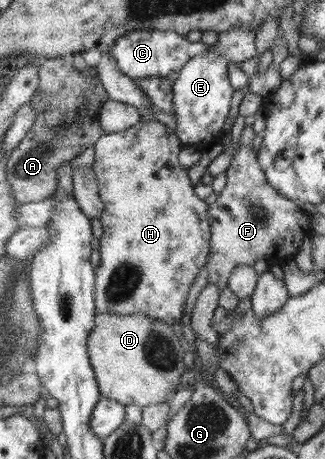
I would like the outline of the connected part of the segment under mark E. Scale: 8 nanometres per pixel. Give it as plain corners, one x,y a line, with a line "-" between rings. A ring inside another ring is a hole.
237,26
219,33
218,40
211,45
207,53
197,54
179,70
178,78
173,82
173,107
175,108
175,133
182,146
191,146
203,153
214,144
221,144
224,122
235,89
231,85
228,62
240,63
259,57
256,52
255,32
252,26

